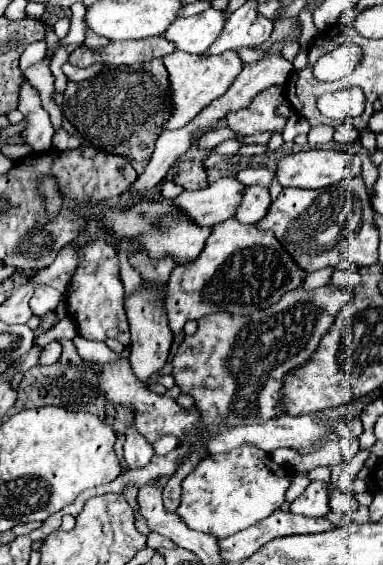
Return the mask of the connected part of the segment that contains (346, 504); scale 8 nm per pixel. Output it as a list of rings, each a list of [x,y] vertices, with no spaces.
[[[331,491],[329,493],[329,507],[331,507],[331,511],[349,517],[358,510],[359,504],[351,495],[345,495],[345,493],[339,493],[339,491]]]

